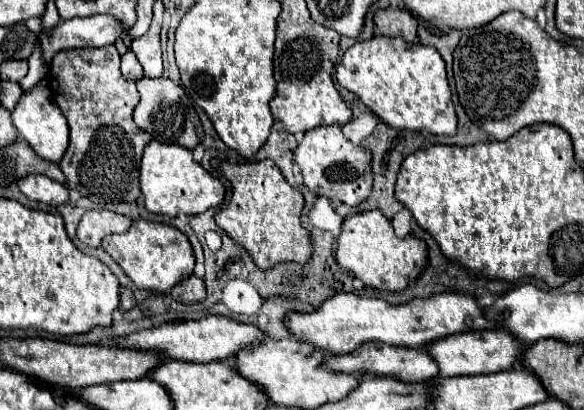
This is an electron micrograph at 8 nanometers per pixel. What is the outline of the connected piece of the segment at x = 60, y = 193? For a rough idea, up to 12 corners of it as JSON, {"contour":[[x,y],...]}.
{"contour":[[27,175],[17,185],[31,201],[59,207],[69,189],[45,175]]}

